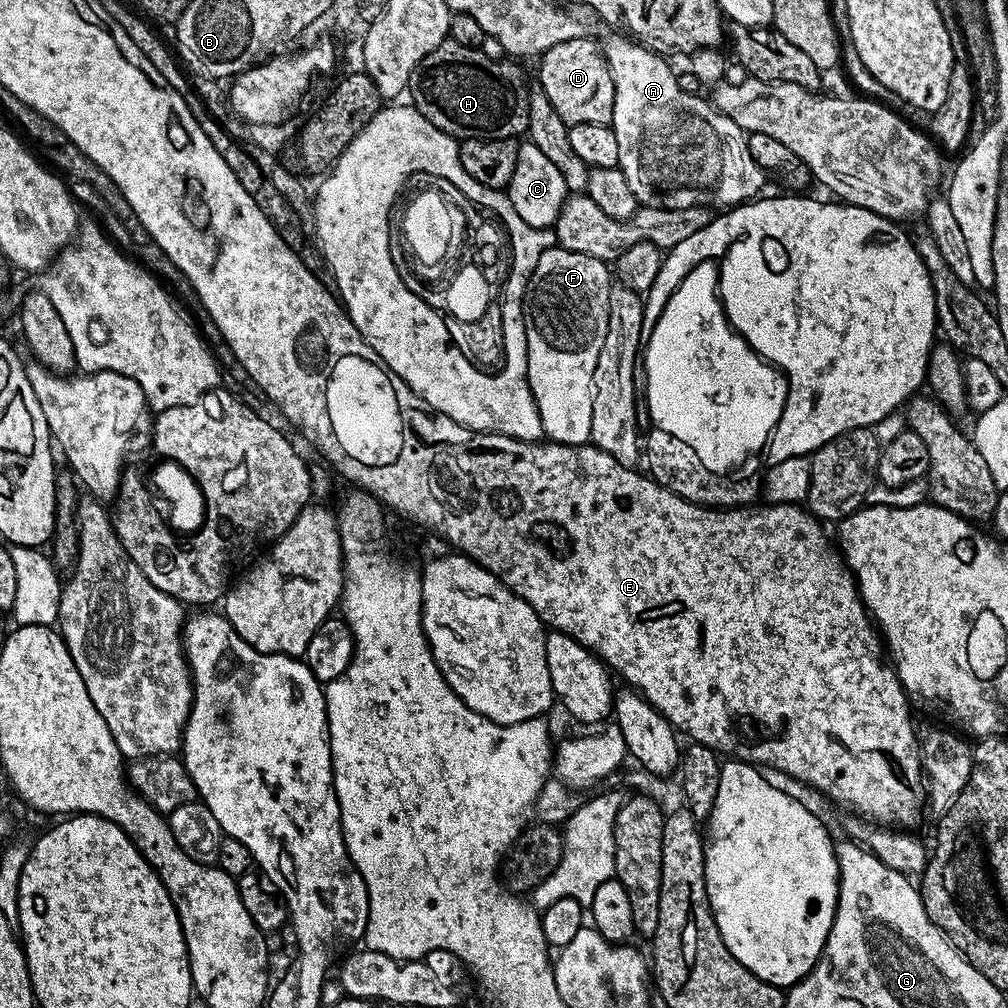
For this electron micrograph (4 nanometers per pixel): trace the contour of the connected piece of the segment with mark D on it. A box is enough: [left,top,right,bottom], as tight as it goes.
[538,34,614,126]

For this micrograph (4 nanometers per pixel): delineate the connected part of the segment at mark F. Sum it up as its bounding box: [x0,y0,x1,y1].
[522,246,613,444]

